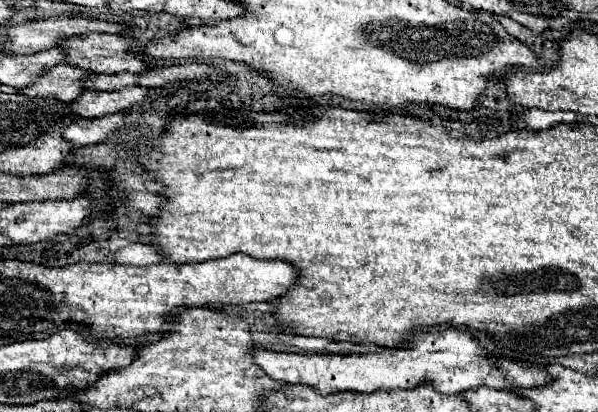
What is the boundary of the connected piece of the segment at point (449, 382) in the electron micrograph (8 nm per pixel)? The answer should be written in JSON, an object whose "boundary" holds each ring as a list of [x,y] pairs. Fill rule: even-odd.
{"boundary":[[[459,329],[427,331],[411,335],[399,349],[385,349],[381,353],[349,353],[349,355],[319,355],[319,353],[277,353],[267,349],[255,349],[255,365],[259,365],[269,377],[283,383],[301,383],[317,389],[321,395],[339,391],[391,391],[391,389],[417,389],[431,385],[439,393],[461,393],[471,387],[495,387],[495,389],[525,389],[549,383],[549,375],[543,369],[525,367],[523,363],[501,357],[495,361],[469,333]]]}

